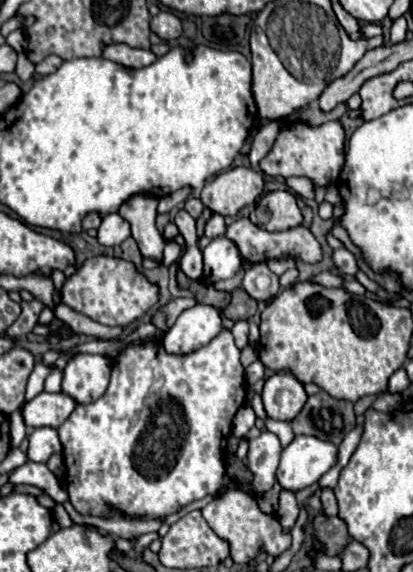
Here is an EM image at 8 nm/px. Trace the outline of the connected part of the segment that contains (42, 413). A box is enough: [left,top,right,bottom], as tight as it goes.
[24,391,76,429]

